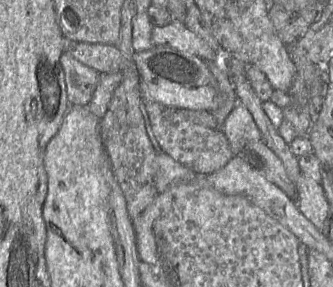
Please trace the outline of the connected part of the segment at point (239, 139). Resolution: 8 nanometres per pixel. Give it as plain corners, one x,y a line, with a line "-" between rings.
238,103
228,114
223,123
222,131
235,155
241,152
249,141
262,140
251,112
242,103

